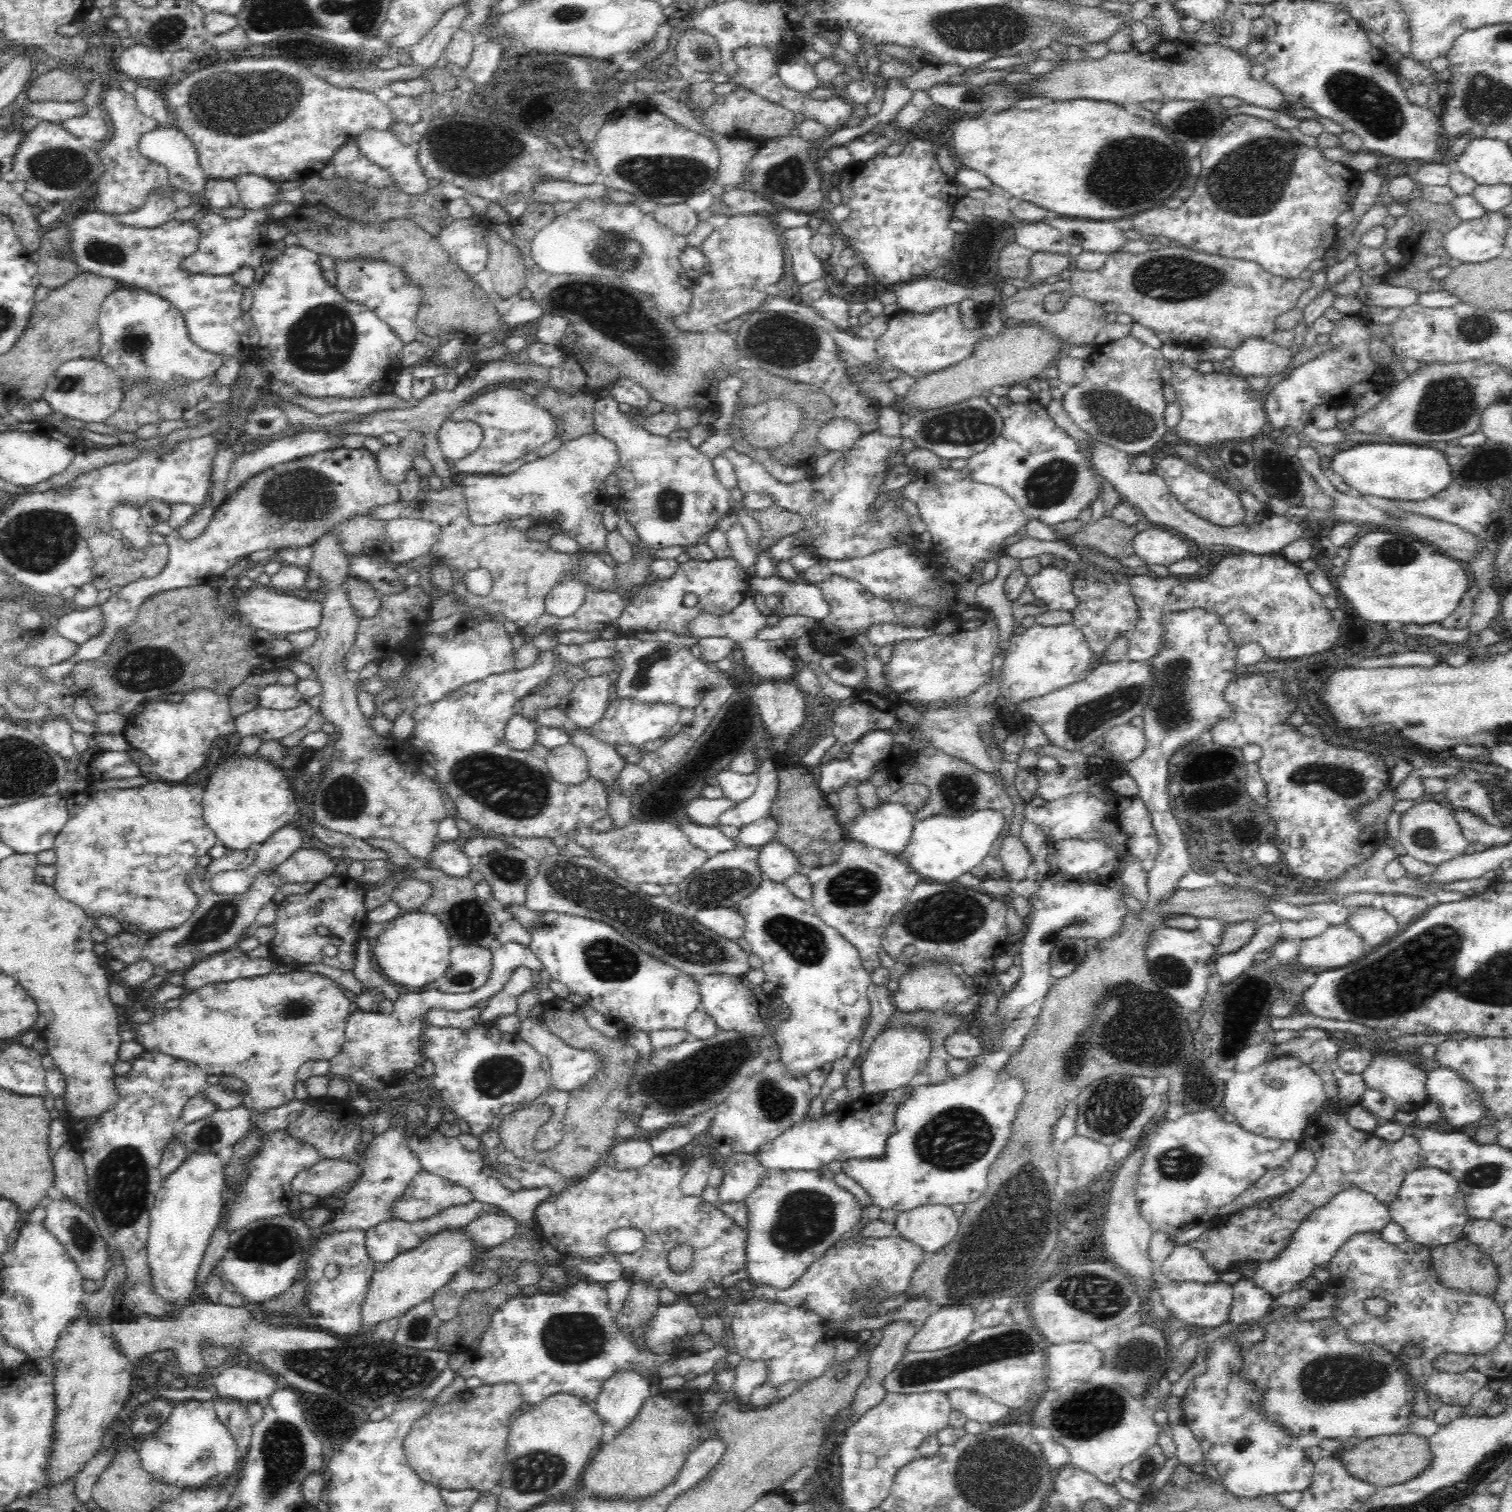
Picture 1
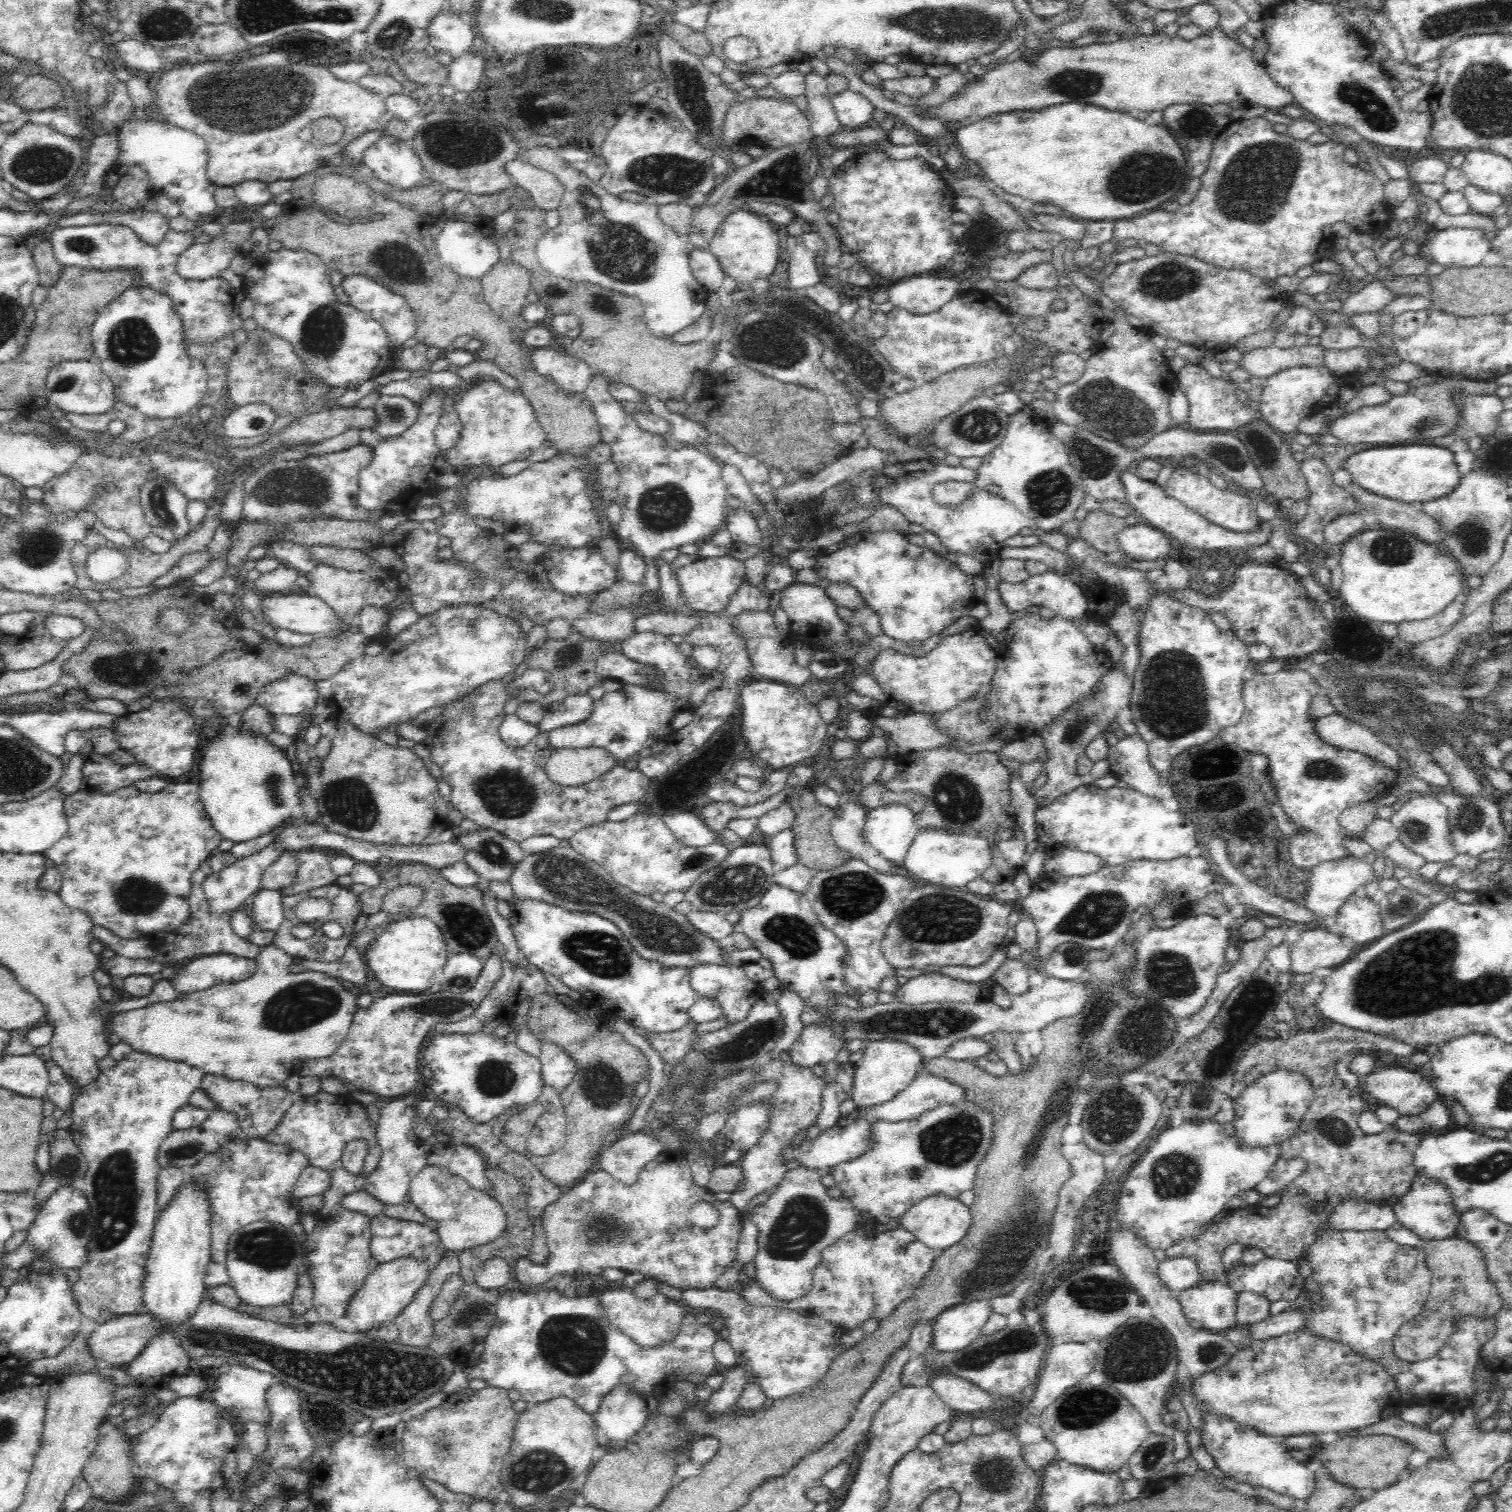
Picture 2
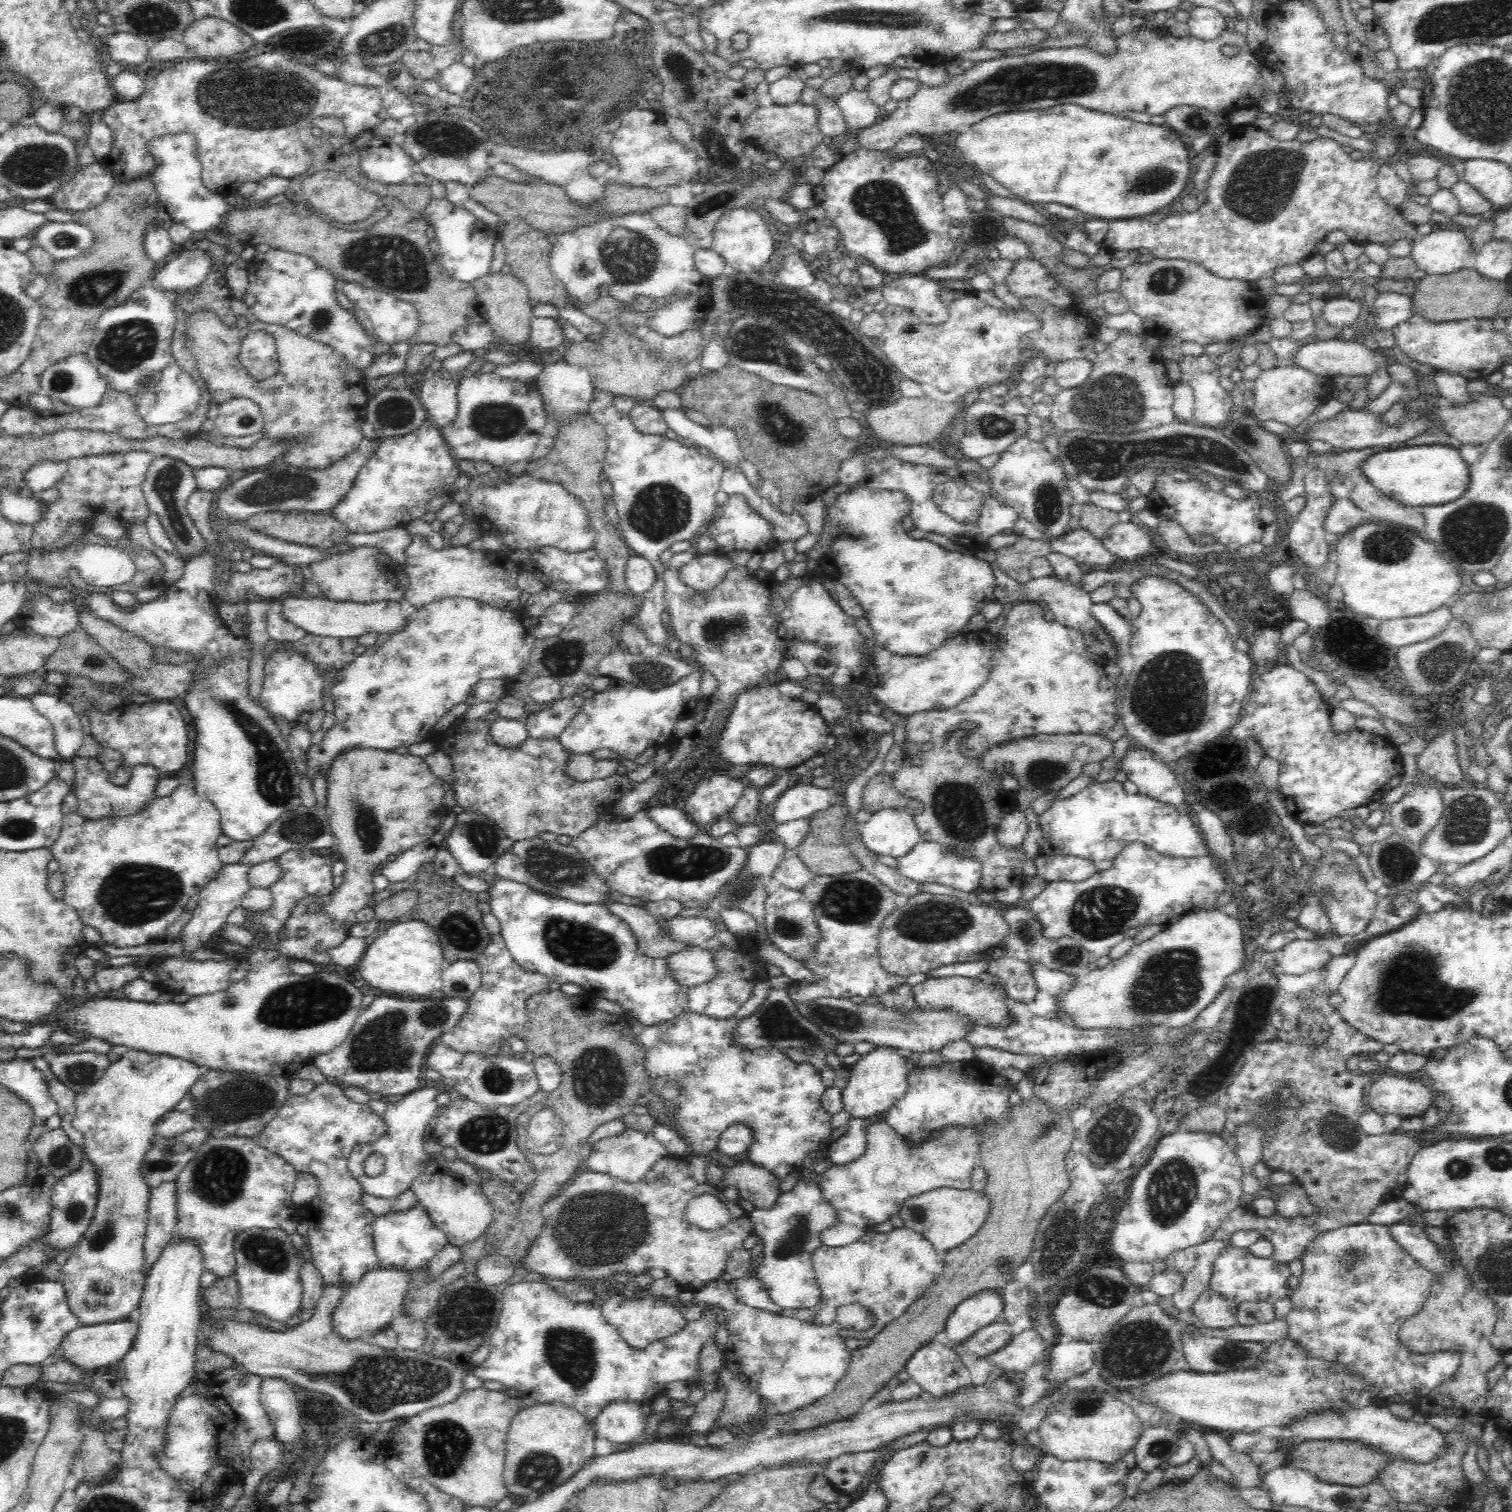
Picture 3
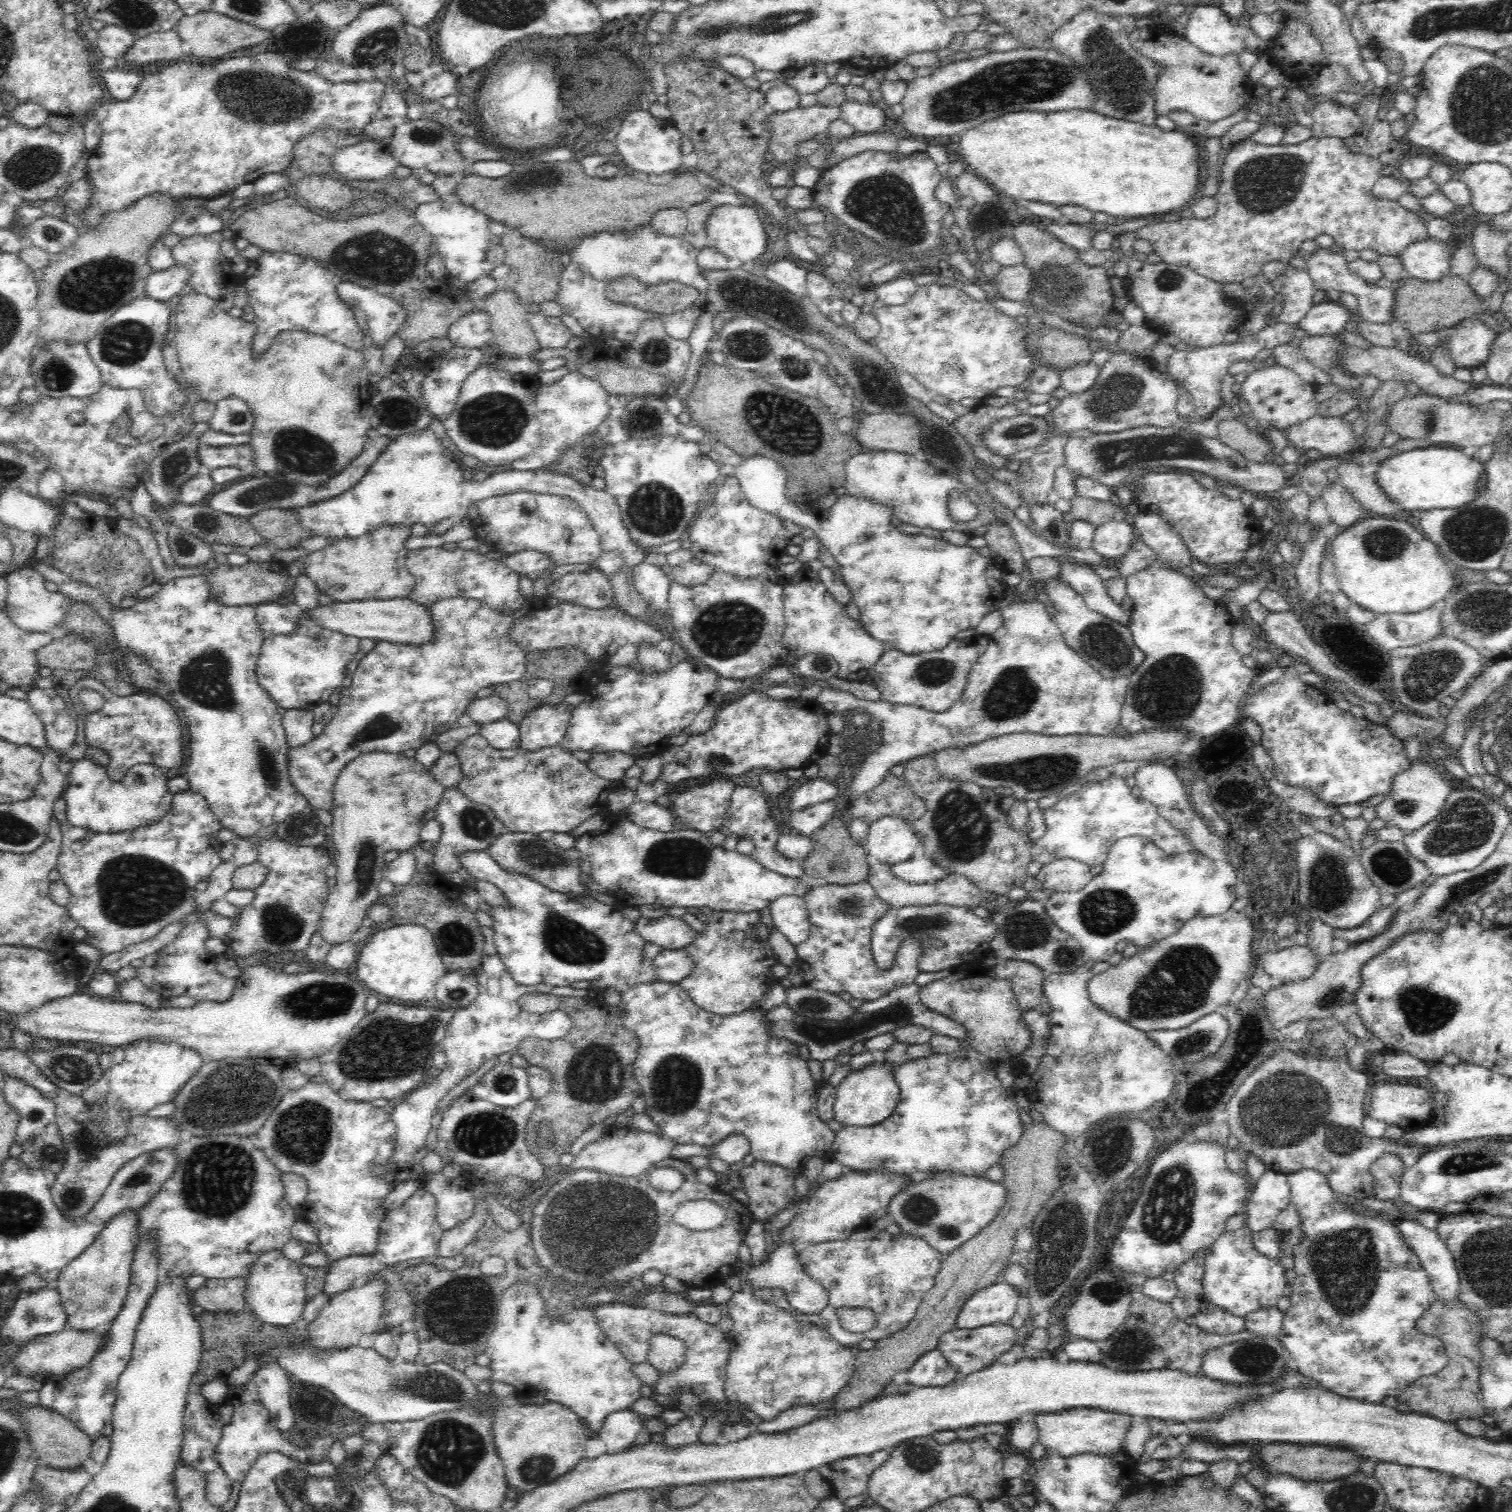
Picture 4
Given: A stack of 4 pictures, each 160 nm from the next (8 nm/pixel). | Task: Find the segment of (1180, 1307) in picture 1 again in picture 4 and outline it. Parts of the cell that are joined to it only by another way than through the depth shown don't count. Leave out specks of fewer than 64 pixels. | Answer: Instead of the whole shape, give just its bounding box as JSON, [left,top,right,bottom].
[1194,1301,1246,1336]

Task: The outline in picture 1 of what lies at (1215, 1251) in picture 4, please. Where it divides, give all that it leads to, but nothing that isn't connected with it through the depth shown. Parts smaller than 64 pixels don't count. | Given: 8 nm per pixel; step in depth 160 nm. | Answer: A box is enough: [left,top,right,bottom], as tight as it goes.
[1250,1187,1392,1298]

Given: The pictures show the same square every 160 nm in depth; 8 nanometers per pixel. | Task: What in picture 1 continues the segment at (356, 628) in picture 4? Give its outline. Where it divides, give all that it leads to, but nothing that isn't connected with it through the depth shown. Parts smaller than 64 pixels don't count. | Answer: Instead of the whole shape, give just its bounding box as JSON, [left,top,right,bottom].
[237,586,323,634]

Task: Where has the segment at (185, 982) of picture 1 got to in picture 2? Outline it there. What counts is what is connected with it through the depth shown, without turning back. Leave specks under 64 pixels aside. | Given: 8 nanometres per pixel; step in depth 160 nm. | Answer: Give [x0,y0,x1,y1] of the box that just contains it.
[169,954,256,992]

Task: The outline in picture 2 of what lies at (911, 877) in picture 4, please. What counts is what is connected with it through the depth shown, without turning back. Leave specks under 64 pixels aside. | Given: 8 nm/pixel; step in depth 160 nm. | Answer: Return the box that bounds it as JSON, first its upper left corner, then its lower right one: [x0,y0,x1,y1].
[901,828,991,890]

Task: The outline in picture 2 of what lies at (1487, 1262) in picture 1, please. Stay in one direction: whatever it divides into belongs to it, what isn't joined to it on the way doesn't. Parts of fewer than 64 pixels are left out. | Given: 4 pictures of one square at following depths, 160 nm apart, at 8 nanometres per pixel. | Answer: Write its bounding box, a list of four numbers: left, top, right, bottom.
[1393,1236,1501,1362]

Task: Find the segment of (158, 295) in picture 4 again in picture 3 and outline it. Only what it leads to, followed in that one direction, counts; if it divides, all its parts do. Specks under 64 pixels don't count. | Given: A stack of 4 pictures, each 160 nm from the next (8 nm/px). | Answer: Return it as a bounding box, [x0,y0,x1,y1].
[151,249,210,296]

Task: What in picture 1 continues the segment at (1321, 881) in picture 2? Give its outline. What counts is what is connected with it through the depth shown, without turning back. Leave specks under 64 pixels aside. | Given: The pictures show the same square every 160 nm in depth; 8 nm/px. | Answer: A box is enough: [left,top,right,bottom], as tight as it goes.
[1324,842,1466,906]

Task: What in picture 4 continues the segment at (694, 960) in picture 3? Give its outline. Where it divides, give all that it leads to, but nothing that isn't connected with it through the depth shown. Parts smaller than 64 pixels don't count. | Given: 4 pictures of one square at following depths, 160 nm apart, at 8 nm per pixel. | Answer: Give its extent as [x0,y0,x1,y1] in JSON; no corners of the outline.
[653,950,692,983]

